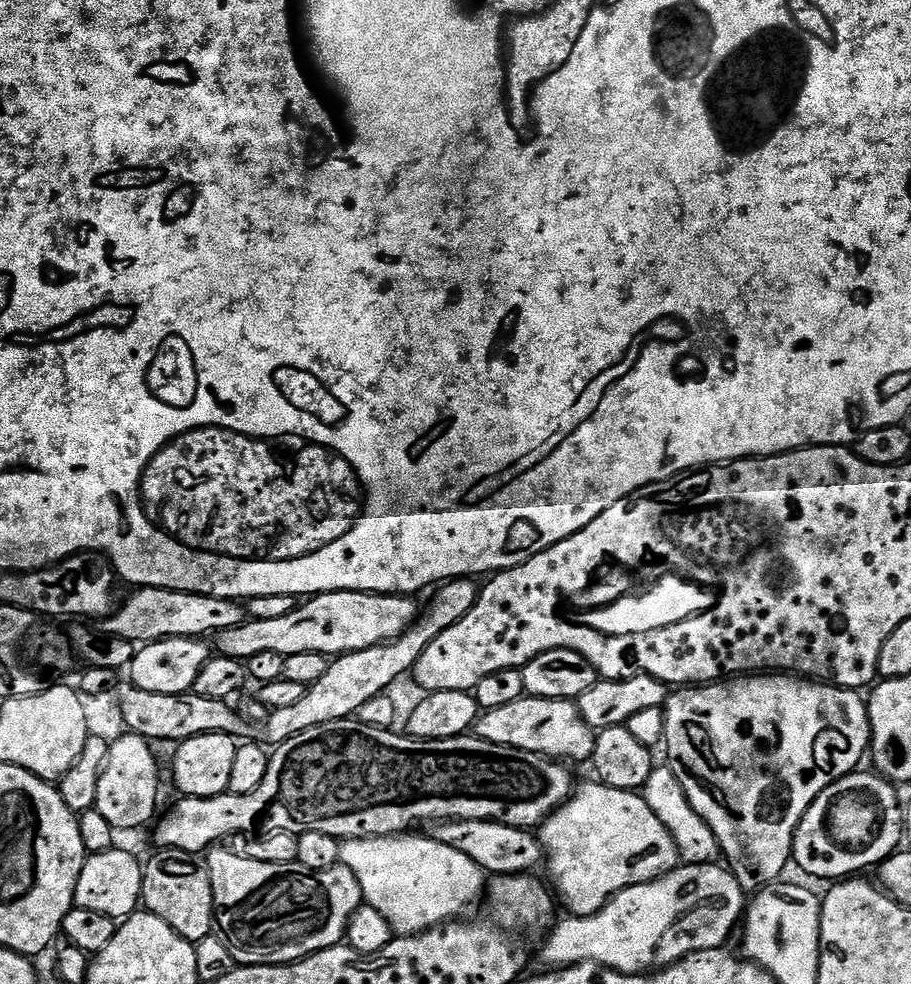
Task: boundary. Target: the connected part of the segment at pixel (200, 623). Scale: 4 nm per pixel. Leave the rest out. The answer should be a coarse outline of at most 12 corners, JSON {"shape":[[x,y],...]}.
{"shape":[[137,587],[103,621],[133,642],[208,638],[246,619],[235,600]]}

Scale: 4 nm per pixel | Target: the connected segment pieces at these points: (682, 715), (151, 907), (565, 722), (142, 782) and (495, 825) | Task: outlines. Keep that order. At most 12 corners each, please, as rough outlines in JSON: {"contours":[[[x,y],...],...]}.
{"contours":[[[684,686],[663,747],[745,893],[870,748],[859,691]],[[160,850],[142,904],[182,938],[213,935],[207,867]],[[527,694],[487,709],[480,739],[591,761],[596,732],[570,700]],[[111,741],[95,811],[114,830],[154,820],[153,745]],[[445,820],[435,840],[493,877],[535,873],[537,833],[497,820]]]}

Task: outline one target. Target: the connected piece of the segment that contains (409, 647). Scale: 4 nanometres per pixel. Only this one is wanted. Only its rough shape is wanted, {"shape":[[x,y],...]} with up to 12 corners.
{"shape":[[472,578],[441,583],[396,640],[335,657],[299,702],[267,713],[275,746],[355,717],[466,618]]}

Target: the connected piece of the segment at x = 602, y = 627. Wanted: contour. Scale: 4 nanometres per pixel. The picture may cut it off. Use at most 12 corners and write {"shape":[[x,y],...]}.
{"shape":[[670,580],[586,618],[614,640],[660,636],[712,614],[712,598]]}

